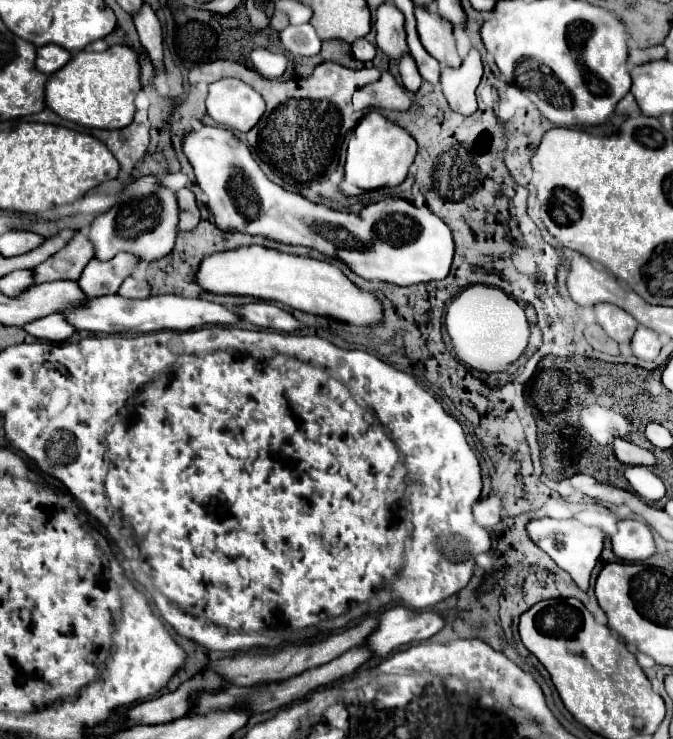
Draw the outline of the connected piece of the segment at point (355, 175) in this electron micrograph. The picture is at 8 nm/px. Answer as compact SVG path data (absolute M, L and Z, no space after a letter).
M370 112L366 114L354 130L354 136L348 144L346 164L344 164L344 178L338 184L344 196L360 196L368 190L378 188L392 188L404 182L410 164L416 156L416 140L400 126L388 122L382 114Z

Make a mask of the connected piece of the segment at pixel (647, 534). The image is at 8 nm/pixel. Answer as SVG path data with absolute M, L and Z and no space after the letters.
M620 520L610 542L616 558L626 562L642 562L656 552L652 532L640 520Z

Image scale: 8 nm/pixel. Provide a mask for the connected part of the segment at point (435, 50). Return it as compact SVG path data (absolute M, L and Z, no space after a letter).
M416 8L416 20L420 42L424 44L426 52L434 56L442 66L458 68L460 58L456 54L452 26L448 26L448 22L444 22L434 10Z

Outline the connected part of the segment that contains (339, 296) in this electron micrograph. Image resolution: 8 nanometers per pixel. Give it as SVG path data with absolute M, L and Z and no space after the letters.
M240 246L228 250L228 272L222 272L222 266L214 266L214 258L204 258L194 274L194 282L210 294L272 300L294 310L328 316L354 326L376 326L384 318L382 302L372 292L366 292L348 278L344 278L344 274L336 266L308 256L294 256L264 246Z

